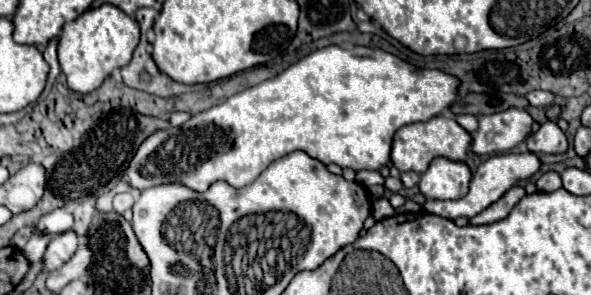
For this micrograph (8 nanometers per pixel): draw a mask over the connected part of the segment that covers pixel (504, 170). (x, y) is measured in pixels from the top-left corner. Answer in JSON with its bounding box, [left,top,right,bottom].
[424,152,540,218]

